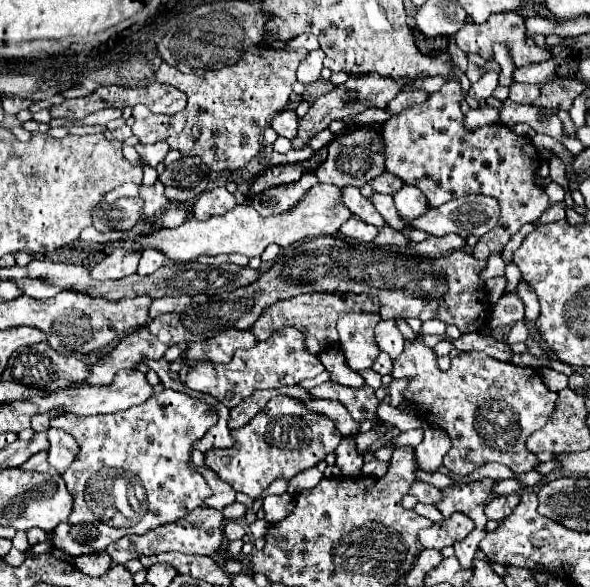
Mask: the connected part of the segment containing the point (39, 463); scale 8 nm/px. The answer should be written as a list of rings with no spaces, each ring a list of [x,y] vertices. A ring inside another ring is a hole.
[[[47,451],[36,453],[35,455],[30,457],[24,464],[22,464],[20,468],[22,468],[23,470],[46,472],[51,476],[58,474],[55,468],[48,463]]]

